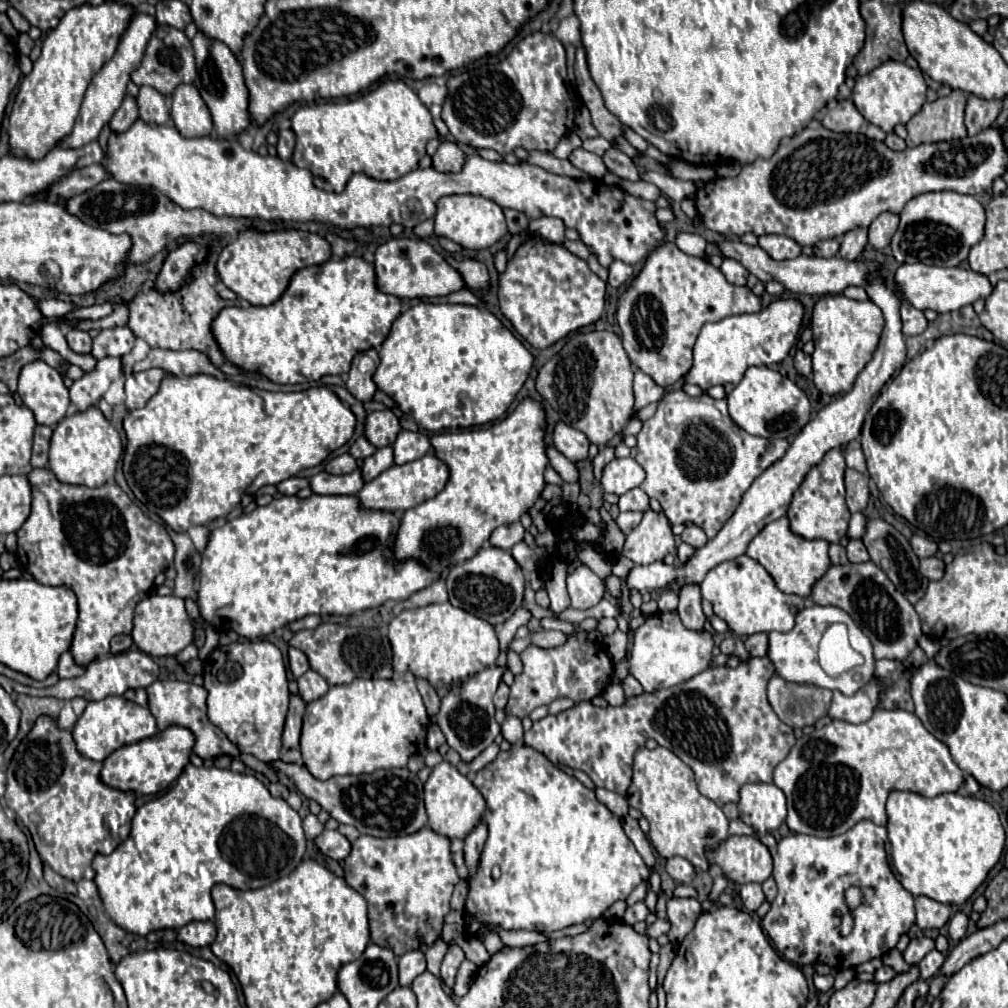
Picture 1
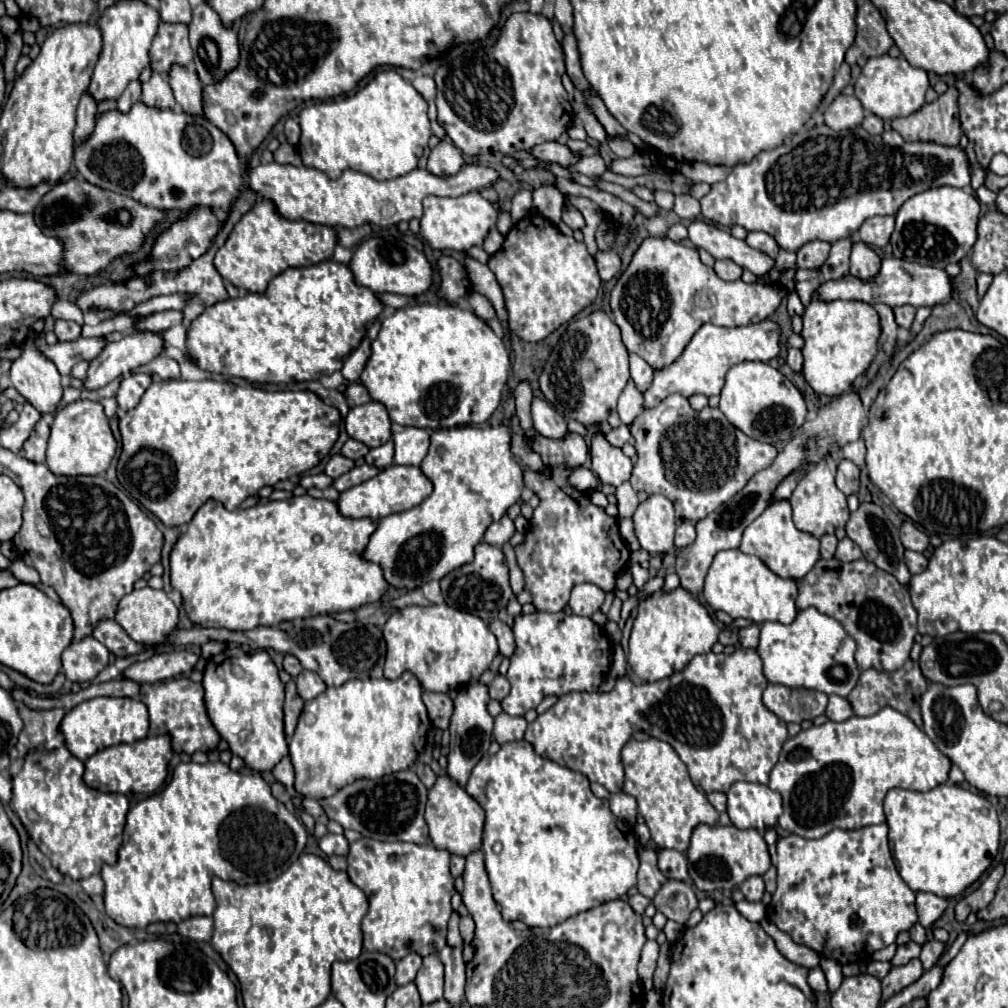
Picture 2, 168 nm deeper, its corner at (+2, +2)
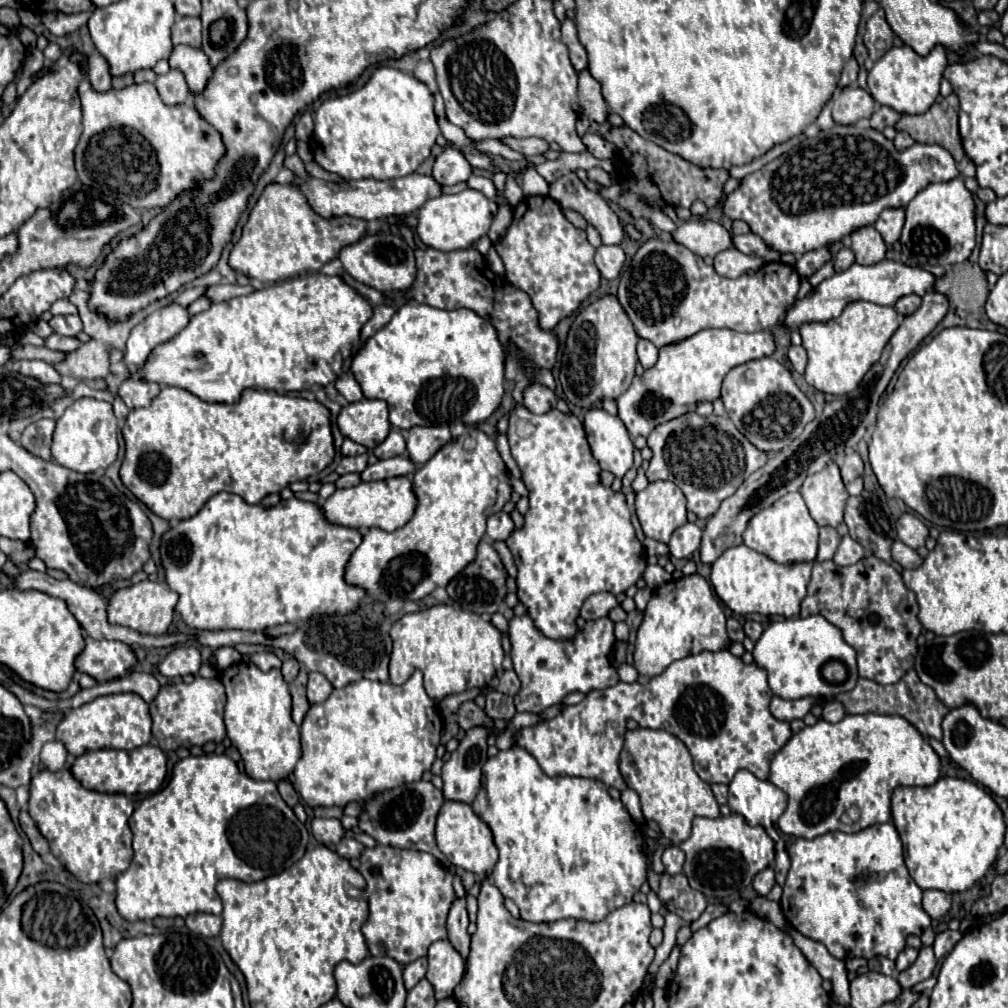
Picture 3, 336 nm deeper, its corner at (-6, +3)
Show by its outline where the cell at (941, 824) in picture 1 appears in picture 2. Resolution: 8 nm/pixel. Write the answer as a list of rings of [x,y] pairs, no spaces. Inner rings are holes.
[[[942,783],[926,793],[890,789],[884,797],[884,815],[898,873],[912,891],[956,897],[990,867],[998,853],[1000,825],[996,809],[986,797],[960,785]]]

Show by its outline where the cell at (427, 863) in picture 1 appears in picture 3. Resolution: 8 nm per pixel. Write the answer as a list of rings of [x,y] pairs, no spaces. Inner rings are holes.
[[[376,844],[374,848],[364,848],[364,852],[360,854],[360,874],[366,880],[366,888],[362,890],[362,896],[368,900],[368,908],[370,908],[362,932],[372,956],[392,956],[400,964],[408,964],[416,958],[426,956],[428,946],[432,942],[446,940],[448,936],[446,918],[452,902],[456,900],[454,886],[452,886],[454,880],[452,868],[446,868],[438,858],[426,852]]]

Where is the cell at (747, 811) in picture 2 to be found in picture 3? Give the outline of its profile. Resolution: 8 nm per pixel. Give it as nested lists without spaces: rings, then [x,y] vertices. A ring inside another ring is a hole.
[[[738,770],[728,788],[730,810],[734,814],[742,814],[750,826],[776,826],[788,806],[784,790],[776,788],[770,780],[758,780],[748,770]]]

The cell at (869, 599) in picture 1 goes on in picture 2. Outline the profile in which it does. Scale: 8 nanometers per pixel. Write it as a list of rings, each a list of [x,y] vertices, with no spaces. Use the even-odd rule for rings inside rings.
[[[818,559],[810,573],[798,579],[796,607],[816,607],[820,613],[834,617],[856,641],[856,663],[860,669],[876,669],[892,673],[910,657],[916,637],[916,609],[908,589],[890,573],[876,569],[866,559],[842,563],[838,559]]]

